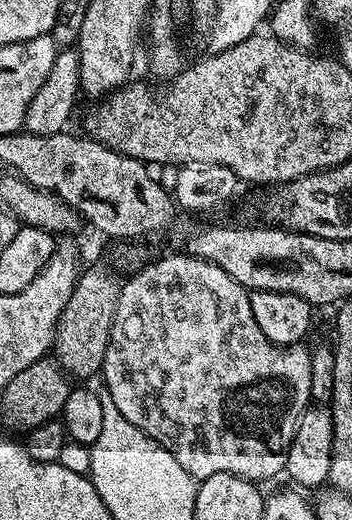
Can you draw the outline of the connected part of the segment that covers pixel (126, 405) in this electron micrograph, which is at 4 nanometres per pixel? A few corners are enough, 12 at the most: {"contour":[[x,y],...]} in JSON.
{"contour":[[199,257],[124,280],[101,370],[191,477],[286,470],[310,352]]}

